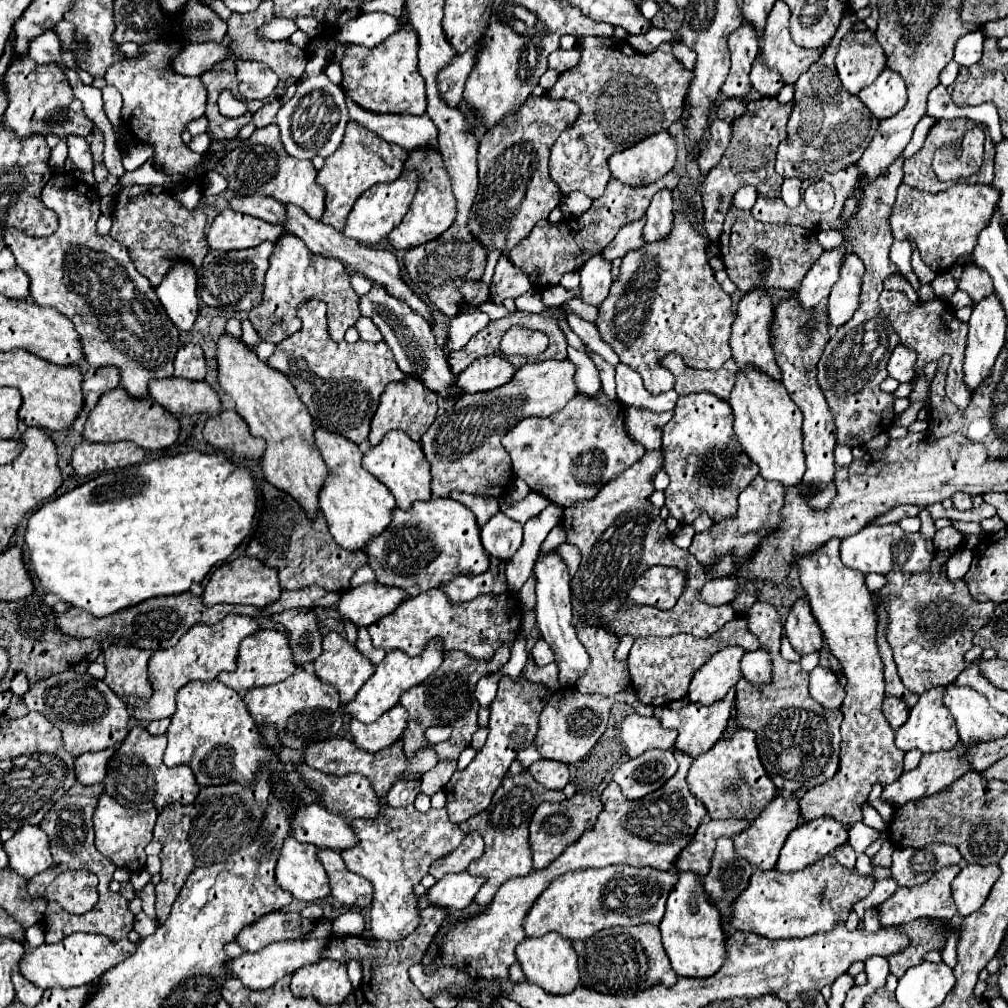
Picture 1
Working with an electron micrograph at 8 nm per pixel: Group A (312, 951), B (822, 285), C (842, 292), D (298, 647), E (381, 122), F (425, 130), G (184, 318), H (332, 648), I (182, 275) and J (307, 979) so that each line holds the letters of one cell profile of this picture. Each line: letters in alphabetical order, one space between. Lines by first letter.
A
B
C
D
E F
G I
H
J

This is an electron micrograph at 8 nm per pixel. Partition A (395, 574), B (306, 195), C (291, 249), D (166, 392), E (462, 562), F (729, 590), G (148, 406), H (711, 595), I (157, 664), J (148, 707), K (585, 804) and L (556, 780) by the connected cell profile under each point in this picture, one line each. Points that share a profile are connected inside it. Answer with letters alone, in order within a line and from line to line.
A E
B
C
D
F H
G
I J
K
L

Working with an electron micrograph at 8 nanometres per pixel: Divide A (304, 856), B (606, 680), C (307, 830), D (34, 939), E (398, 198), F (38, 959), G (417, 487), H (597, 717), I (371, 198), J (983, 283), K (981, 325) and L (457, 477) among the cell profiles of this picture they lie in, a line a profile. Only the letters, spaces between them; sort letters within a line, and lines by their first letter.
A
B
C
D
E I
F
G
H
J
K
L

